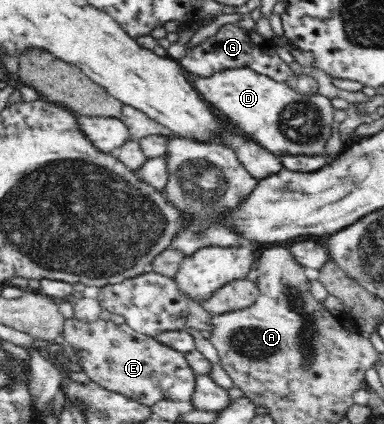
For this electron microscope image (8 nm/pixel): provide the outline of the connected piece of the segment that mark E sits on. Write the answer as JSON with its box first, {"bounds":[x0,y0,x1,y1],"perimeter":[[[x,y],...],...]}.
{"bounds":[62,317,196,406],"perimeter":[[[79,317],[67,319],[62,340],[78,356],[77,362],[89,379],[114,392],[121,392],[140,404],[153,406],[163,400],[192,401],[196,390],[196,374],[186,353],[179,352],[154,336],[147,336],[129,324],[110,320],[86,321]]]}

